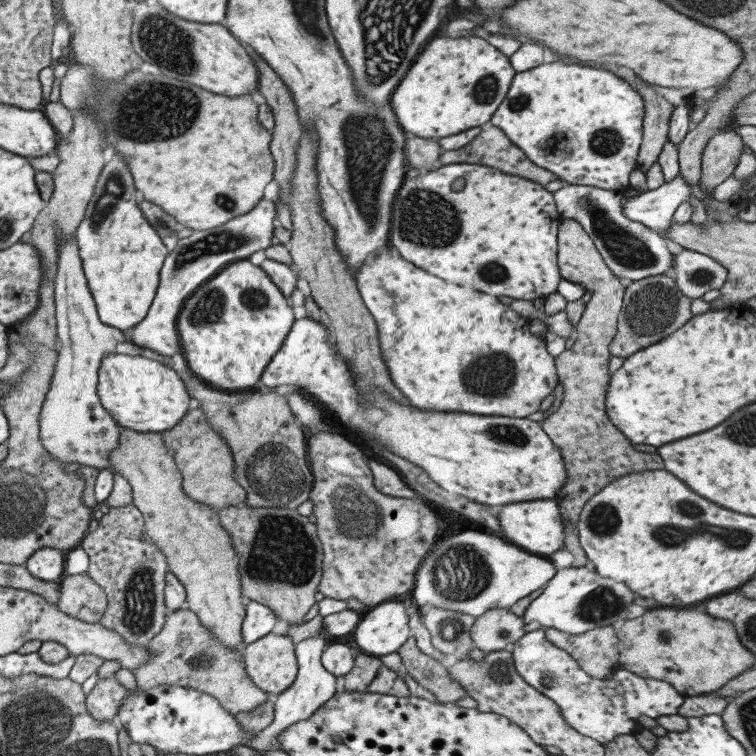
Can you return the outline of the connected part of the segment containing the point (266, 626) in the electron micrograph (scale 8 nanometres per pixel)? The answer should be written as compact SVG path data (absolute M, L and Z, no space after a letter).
M251 601L246 605L246 616L241 628L244 644L252 644L252 642L256 642L263 636L270 634L277 620L274 610L259 602Z

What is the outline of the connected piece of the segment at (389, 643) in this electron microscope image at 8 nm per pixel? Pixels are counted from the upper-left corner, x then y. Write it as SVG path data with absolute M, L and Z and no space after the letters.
M396 599L370 610L354 629L354 642L366 654L379 658L397 652L410 636L407 607Z

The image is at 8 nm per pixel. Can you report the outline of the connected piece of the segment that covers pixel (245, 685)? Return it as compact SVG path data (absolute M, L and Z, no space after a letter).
M178 609L165 618L162 630L147 644L151 661L133 670L137 690L161 684L194 688L217 698L230 714L250 712L268 699L246 674L241 651L225 647L190 609Z

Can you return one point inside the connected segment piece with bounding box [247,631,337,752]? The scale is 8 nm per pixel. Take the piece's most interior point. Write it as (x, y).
(314, 686)

